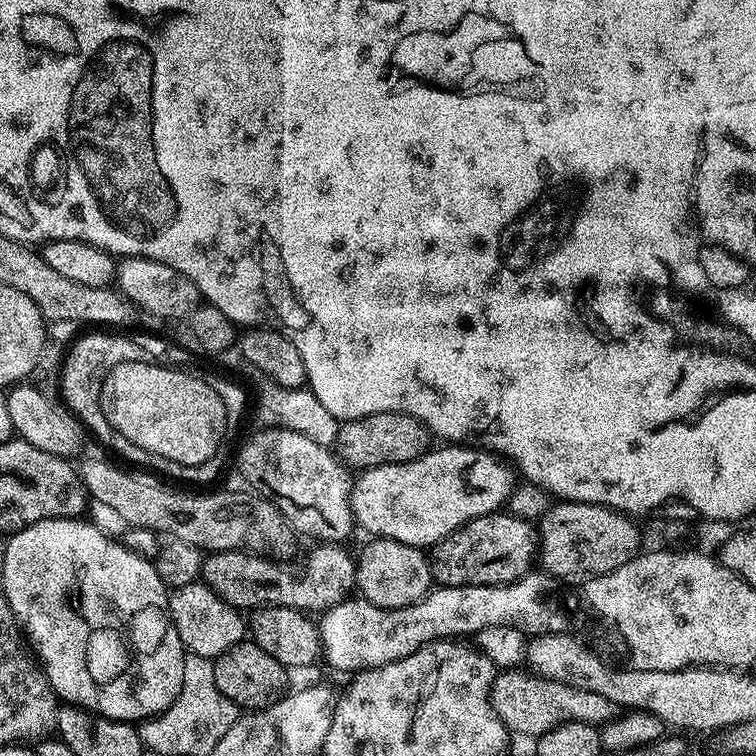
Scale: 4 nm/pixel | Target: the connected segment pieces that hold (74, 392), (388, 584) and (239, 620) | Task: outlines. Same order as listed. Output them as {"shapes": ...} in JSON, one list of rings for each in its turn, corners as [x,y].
{"shapes":[[[[92,330],[89,332],[92,332],[89,336],[77,335],[64,357],[64,367],[60,370],[59,390],[62,403],[79,418],[80,423],[84,425],[89,433],[96,428],[92,436],[97,432],[100,432],[100,437],[104,436],[103,447],[105,449],[113,448],[113,453],[117,457],[120,457],[124,452],[128,452],[127,463],[129,465],[139,466],[144,470],[154,470],[156,459],[160,456],[153,452],[149,456],[144,456],[144,450],[136,452],[136,446],[128,448],[128,444],[124,444],[124,440],[120,440],[122,434],[118,434],[118,430],[114,430],[114,426],[110,426],[106,414],[100,408],[102,382],[106,378],[106,374],[110,374],[110,370],[114,366],[124,362],[124,356],[128,356],[128,352],[136,352],[136,348],[132,348],[132,344],[128,344],[129,335],[125,340],[108,340],[108,337],[110,337],[110,331],[108,330]]],[[[383,538],[369,539],[369,544],[361,550],[356,561],[355,587],[359,595],[374,606],[401,608],[418,602],[433,587],[432,566],[423,551],[397,540]]],[[[202,582],[178,586],[168,592],[168,618],[185,649],[194,656],[221,656],[246,636],[246,620],[241,609],[222,602],[222,598]]]]}

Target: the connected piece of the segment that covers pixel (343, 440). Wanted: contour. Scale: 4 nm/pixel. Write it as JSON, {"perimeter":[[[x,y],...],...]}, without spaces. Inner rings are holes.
{"perimeter":[[[375,412],[357,420],[341,423],[334,452],[352,470],[377,468],[383,464],[405,464],[414,462],[429,451],[428,427],[418,418],[405,412]],[[356,468],[356,469],[355,469]]]}

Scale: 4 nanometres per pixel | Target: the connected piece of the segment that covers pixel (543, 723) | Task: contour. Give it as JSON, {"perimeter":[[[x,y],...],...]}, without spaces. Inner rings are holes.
{"perimeter":[[[504,670],[497,675],[492,684],[492,705],[508,727],[509,733],[521,732],[524,736],[539,738],[550,730],[570,722],[601,725],[608,720],[615,720],[618,706],[602,694],[594,694],[594,690],[578,690],[574,686],[566,686],[562,682],[547,680],[531,671]]]}

